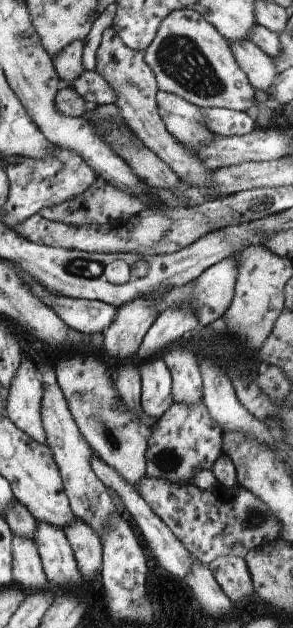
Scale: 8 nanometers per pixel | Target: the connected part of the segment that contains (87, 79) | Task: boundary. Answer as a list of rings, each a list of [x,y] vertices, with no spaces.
[[[92,70],[84,72],[74,82],[62,80],[62,88],[72,87],[88,102],[91,106],[116,103],[116,92],[112,86],[105,80],[103,75]]]

